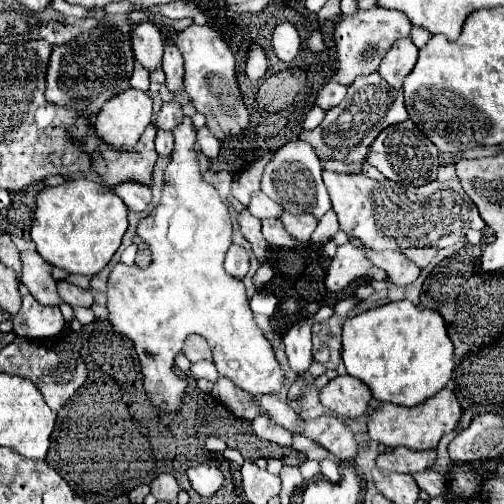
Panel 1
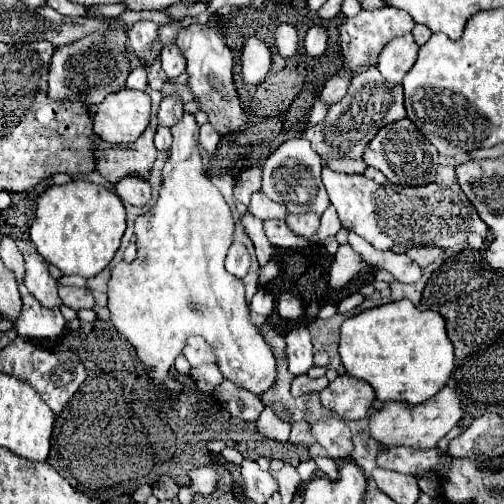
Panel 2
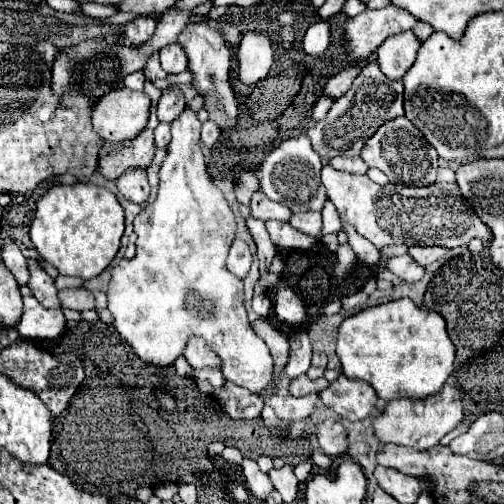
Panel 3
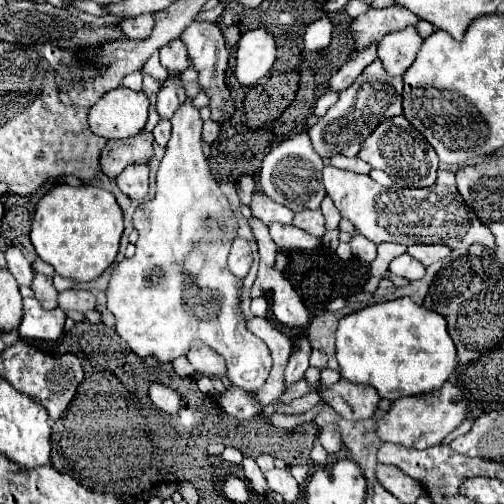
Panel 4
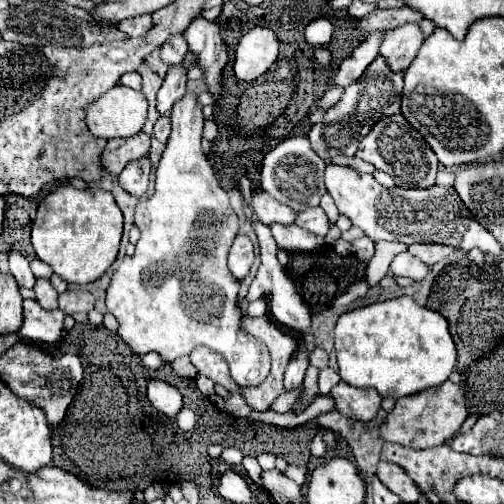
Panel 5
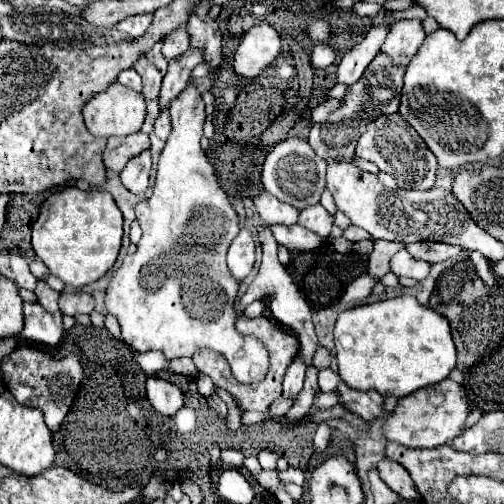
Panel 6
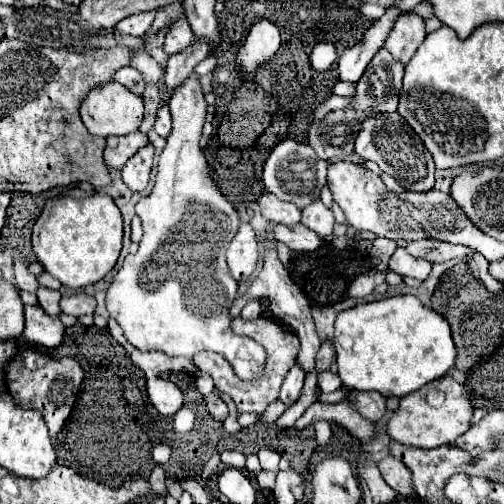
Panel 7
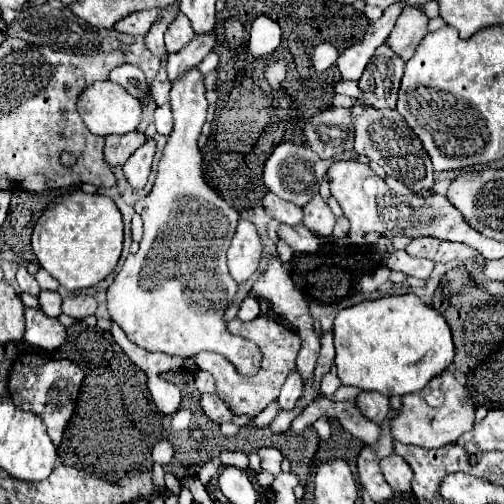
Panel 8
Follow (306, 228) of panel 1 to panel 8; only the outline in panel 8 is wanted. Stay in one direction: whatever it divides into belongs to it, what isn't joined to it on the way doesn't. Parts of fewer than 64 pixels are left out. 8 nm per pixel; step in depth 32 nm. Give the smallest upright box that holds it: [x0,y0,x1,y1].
[302,194,334,236]

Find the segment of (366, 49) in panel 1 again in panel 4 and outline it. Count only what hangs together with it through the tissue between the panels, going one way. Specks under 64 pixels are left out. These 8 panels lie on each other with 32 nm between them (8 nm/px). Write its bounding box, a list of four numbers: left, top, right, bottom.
[350,6,420,50]

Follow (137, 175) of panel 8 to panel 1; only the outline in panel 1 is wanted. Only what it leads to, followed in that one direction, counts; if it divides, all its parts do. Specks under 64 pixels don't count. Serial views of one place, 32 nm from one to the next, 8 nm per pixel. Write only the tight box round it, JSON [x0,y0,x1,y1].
[114,180,152,212]

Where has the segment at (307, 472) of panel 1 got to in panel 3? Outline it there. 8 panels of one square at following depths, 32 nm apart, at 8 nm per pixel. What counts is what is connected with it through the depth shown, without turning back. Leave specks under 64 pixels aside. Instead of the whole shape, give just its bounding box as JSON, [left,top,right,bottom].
[294,459,314,483]

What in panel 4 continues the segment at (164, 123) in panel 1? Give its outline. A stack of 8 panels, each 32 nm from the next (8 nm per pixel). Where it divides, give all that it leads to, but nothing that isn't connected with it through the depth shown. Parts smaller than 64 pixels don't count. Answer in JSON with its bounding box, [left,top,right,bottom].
[156,72,186,118]

